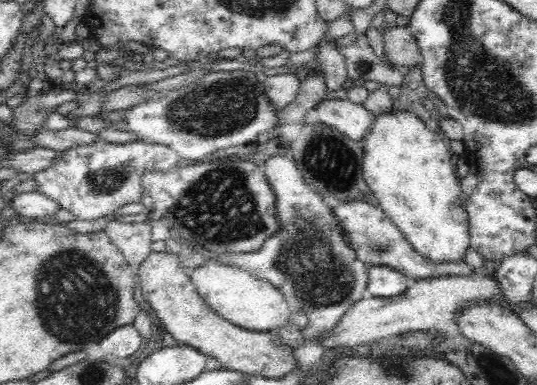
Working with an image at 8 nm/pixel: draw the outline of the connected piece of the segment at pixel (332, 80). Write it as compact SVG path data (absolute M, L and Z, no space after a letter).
M334 40L319 44L319 53L315 59L319 63L319 73L324 74L328 90L341 90L341 86L348 78L347 65L345 58L341 55L341 50L330 42L334 42Z

